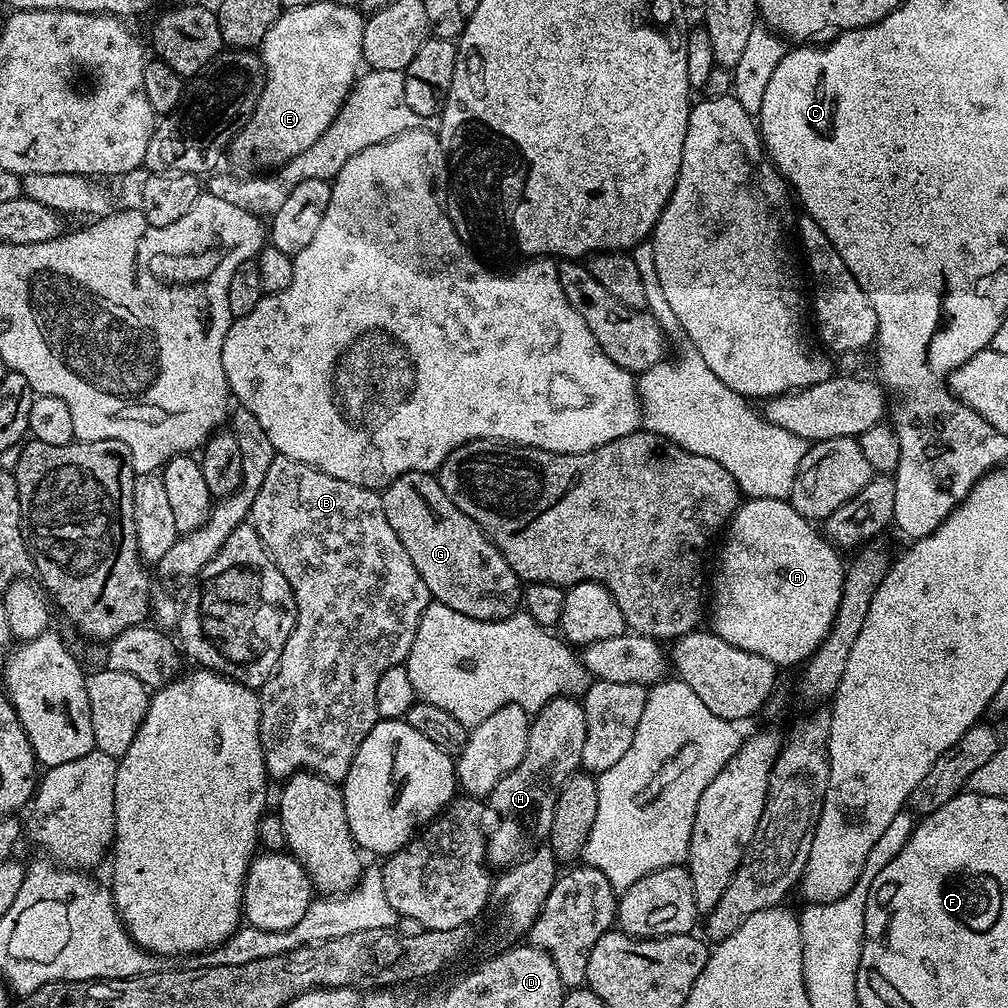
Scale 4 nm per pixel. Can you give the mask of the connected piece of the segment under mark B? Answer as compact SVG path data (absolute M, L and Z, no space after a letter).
M279 454L274 458L274 462L270 462L270 470L262 482L262 490L258 490L258 498L254 498L250 517L252 529L260 536L278 570L286 574L286 582L290 582L290 590L296 599L296 628L282 650L275 672L258 692L260 745L264 751L264 766L273 781L283 782L296 772L303 771L314 772L325 780L333 782L342 782L346 778L350 770L350 762L354 762L354 754L358 754L358 746L362 746L362 738L370 734L378 719L374 702L374 690L378 690L378 678L382 678L382 674L386 674L390 666L404 664L407 661L410 646L414 642L414 634L418 634L418 622L430 603L426 582L422 582L422 574L414 570L414 562L410 562L410 554L406 554L402 542L398 542L398 534L394 534L390 522L386 522L386 510L382 510L380 498L379 491L354 486L354 482L342 482L342 478L330 478L330 474L322 470L311 468L309 464L303 464L294 458L286 458Z

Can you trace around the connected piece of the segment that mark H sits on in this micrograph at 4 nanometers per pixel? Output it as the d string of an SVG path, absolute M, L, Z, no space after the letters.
M559 696L535 713L528 726L528 745L522 762L494 786L490 797L497 820L486 836L486 860L493 869L511 868L547 841L554 822L556 793L580 768L584 743L586 714L579 699Z

